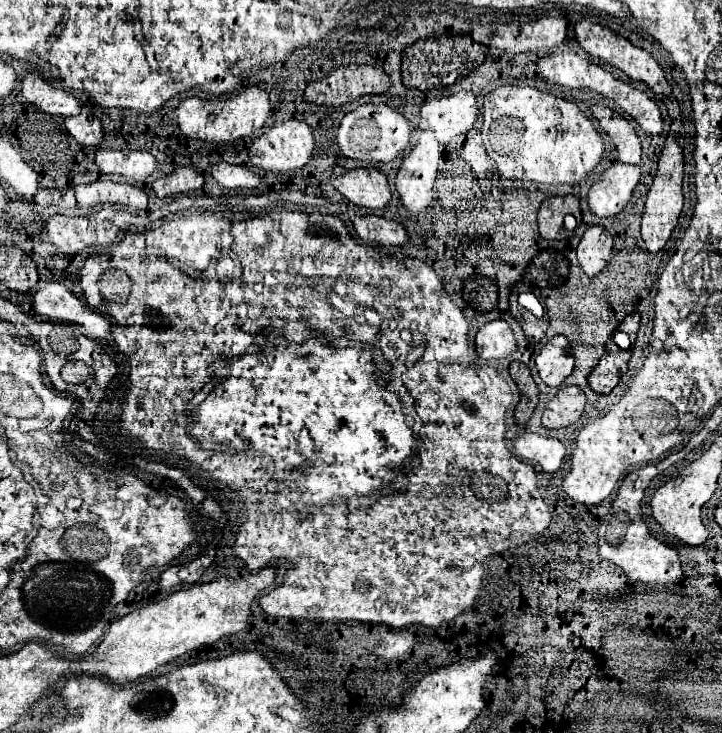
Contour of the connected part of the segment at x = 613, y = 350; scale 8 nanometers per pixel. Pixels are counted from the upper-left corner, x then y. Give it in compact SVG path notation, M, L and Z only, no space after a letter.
M610 341L606 345L606 353L602 355L602 359L588 377L592 391L610 393L618 385L620 377L626 373L628 359L630 359L630 351L622 351L614 341Z

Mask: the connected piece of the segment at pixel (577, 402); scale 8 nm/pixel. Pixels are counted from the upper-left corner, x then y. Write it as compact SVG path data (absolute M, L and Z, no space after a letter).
M572 385L562 389L544 409L542 425L548 429L560 429L576 423L582 417L586 397L580 387Z

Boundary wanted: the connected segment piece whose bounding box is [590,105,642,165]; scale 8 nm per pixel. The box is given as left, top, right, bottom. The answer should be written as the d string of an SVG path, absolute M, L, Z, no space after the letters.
M592 105L590 111L592 111L592 117L598 119L600 127L608 133L608 137L616 145L620 161L630 163L630 165L640 165L642 151L640 151L640 139L634 125L620 113L612 111L610 107Z

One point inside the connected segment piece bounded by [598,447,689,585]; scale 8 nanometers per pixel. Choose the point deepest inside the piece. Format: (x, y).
(623, 539)

